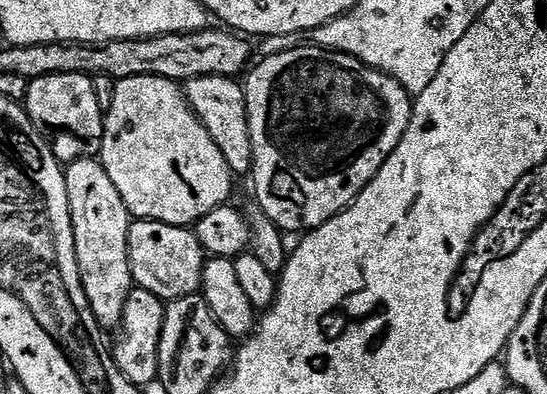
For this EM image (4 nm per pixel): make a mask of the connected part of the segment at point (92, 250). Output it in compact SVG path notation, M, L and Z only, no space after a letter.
M85 157L81 161L68 162L65 186L73 220L75 255L87 303L102 330L116 330L123 317L123 307L127 307L127 295L135 287L127 251L130 211L100 160Z

